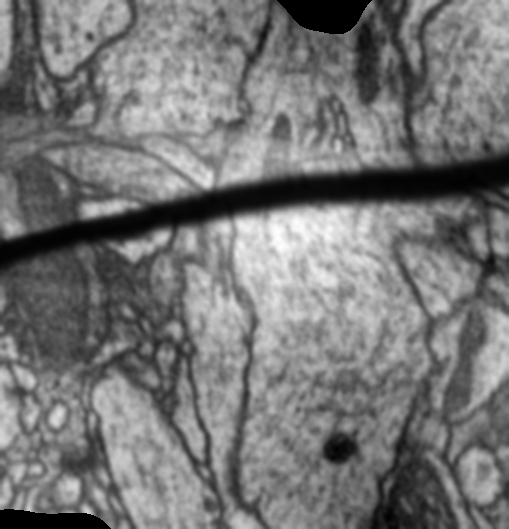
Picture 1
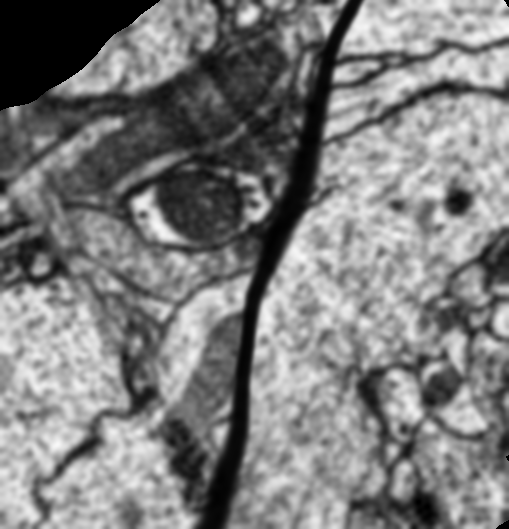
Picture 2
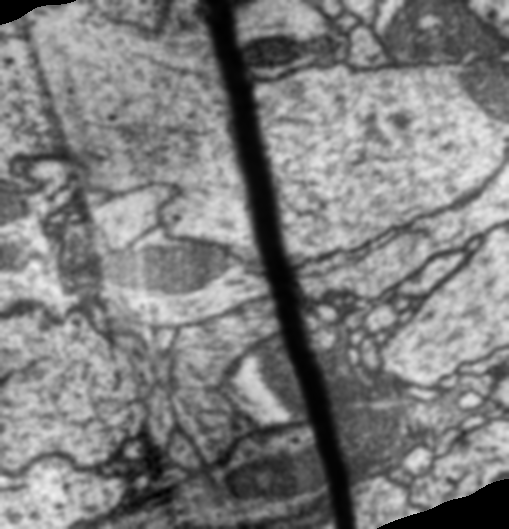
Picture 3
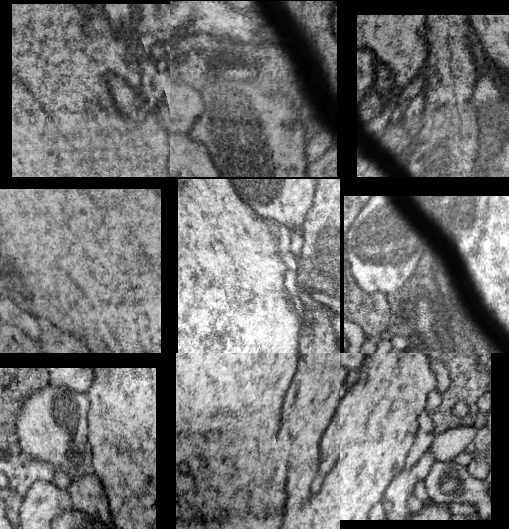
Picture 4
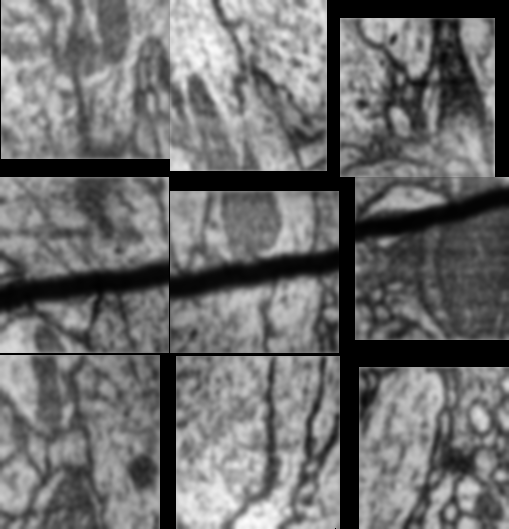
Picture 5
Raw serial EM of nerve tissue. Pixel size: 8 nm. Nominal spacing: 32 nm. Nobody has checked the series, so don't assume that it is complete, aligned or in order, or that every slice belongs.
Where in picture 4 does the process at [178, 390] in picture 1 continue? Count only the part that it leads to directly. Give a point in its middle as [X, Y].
[334, 440]

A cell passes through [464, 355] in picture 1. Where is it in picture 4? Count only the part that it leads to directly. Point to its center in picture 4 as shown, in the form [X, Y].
[55, 428]

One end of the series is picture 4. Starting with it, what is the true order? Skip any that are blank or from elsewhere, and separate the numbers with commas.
4, 3, 2, 5, 1

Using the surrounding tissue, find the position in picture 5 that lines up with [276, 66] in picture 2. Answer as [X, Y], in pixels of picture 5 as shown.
[462, 320]

